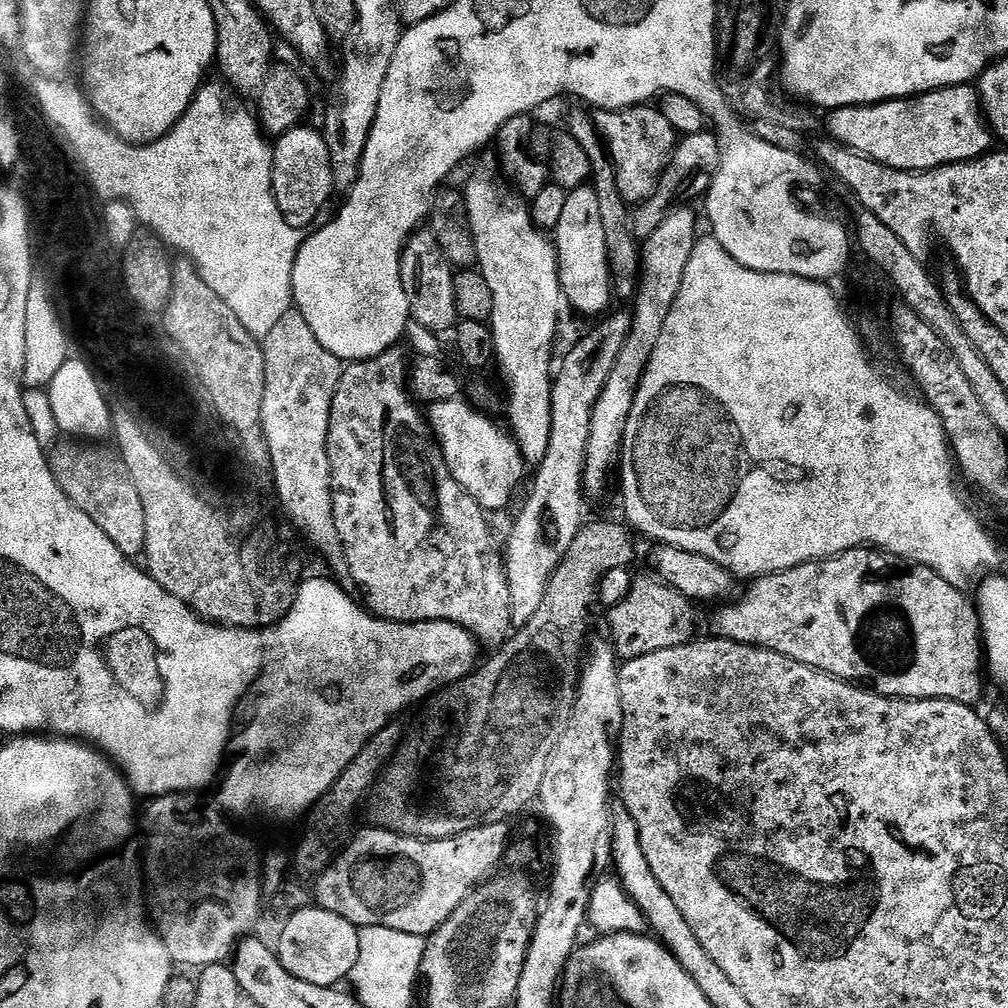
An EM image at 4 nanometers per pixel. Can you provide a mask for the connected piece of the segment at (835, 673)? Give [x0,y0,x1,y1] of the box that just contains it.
[716,550,985,705]

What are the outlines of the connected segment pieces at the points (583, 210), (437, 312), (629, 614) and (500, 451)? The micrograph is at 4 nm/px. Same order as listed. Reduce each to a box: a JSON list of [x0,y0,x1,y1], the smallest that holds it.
[[554,186,614,318],[400,230,458,333],[608,576,696,662],[430,398,530,513]]

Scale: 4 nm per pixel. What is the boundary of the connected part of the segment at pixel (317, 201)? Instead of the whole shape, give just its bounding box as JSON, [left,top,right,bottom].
[272,126,334,230]

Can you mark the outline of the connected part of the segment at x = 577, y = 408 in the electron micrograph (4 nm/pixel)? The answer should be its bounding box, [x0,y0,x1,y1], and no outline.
[503,311,632,631]

